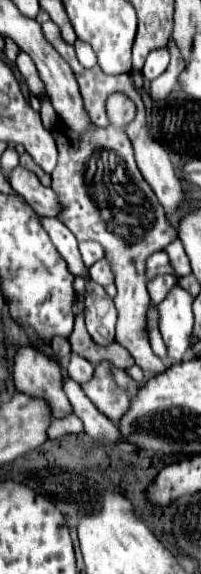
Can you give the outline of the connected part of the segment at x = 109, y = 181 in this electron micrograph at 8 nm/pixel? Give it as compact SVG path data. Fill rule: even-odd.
M111 94L107 100L109 126L97 128L89 134L71 132L67 126L57 124L53 136L59 148L59 164L53 170L53 190L59 198L59 220L75 234L79 242L95 240L103 246L105 258L115 274L117 296L115 306L119 312L117 340L131 352L135 364L151 378L167 370L165 362L153 354L147 336L147 280L145 260L159 250L165 250L177 238L177 232L169 226L163 206L157 202L153 190L143 180L135 166L133 146L125 134L125 126L135 116L135 104L125 94Z

